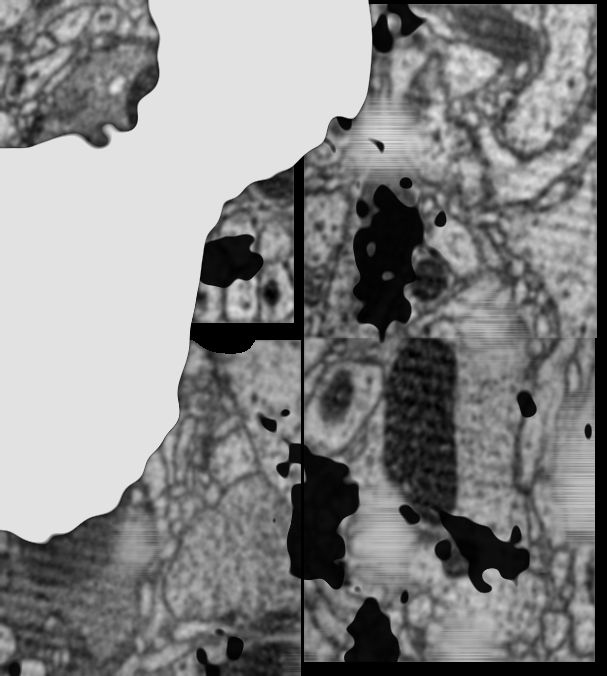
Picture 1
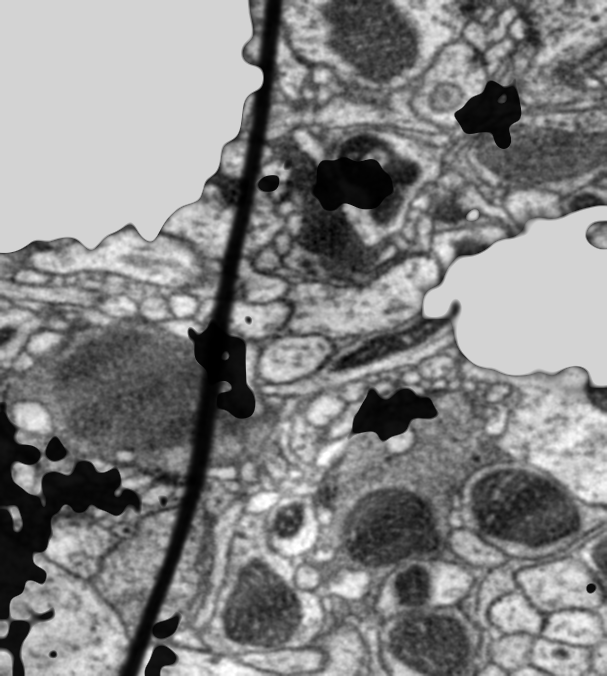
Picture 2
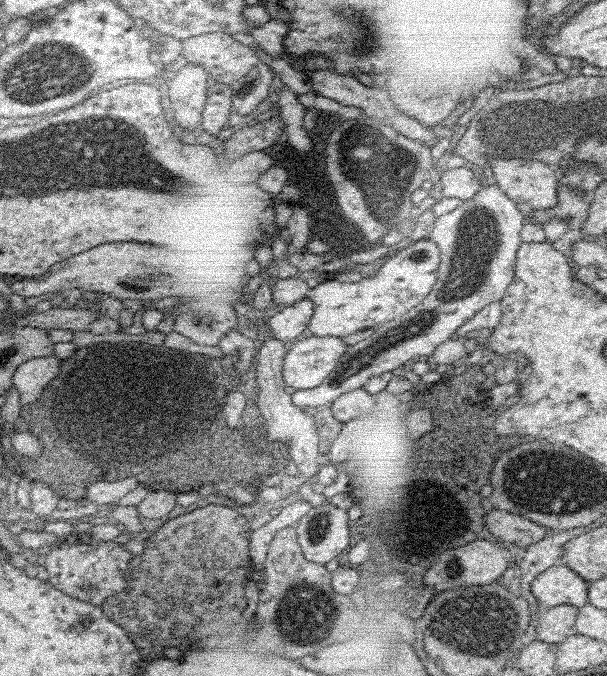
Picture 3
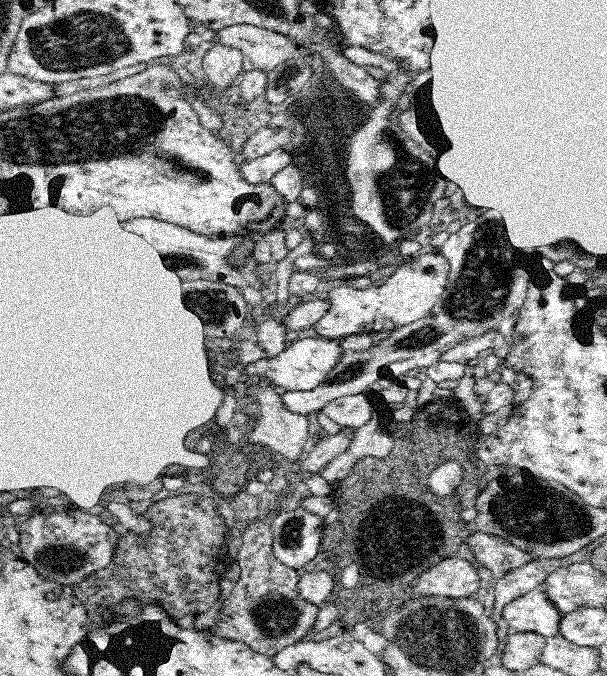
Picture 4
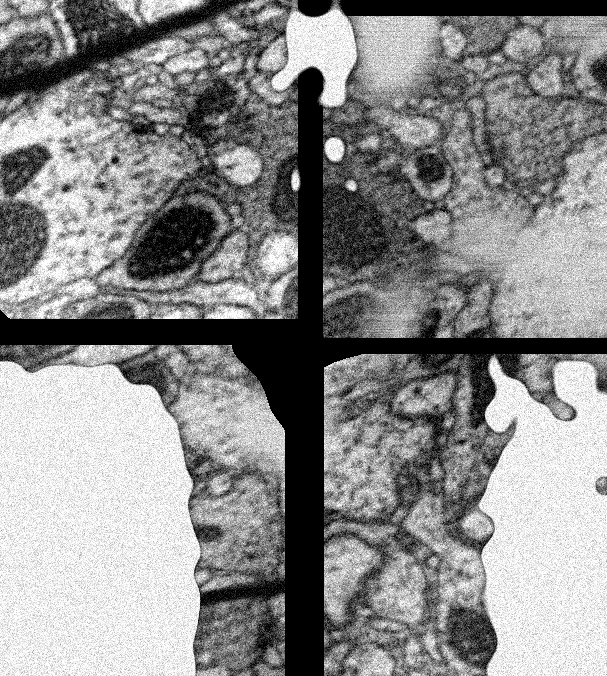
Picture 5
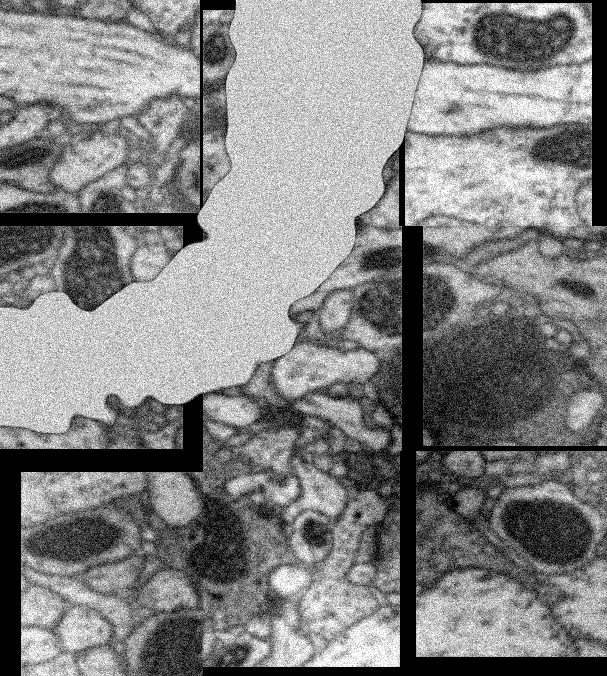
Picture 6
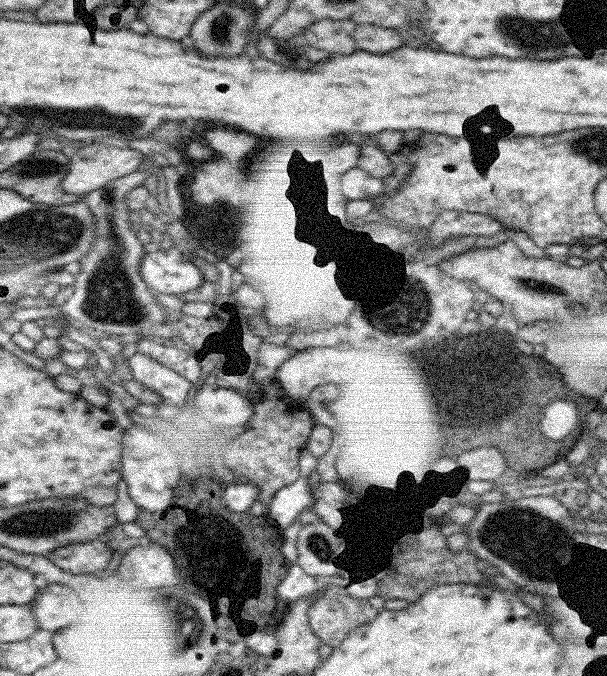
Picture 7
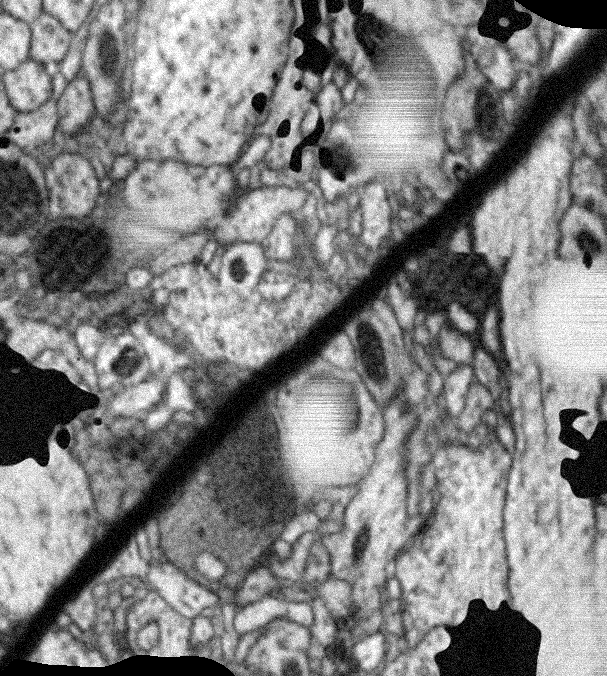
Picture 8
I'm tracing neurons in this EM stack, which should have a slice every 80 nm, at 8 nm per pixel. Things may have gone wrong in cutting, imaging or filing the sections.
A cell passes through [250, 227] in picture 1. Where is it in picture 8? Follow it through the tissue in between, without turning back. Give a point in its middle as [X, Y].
[28, 85]

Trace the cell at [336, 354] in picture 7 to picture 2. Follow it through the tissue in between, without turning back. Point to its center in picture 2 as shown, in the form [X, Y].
[290, 358]

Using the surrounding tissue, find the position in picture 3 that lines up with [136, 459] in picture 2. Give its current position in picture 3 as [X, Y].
[129, 475]

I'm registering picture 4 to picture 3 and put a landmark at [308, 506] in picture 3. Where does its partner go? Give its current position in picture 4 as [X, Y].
[288, 506]

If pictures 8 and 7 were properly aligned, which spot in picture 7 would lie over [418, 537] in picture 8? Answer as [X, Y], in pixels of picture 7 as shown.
[512, 226]

